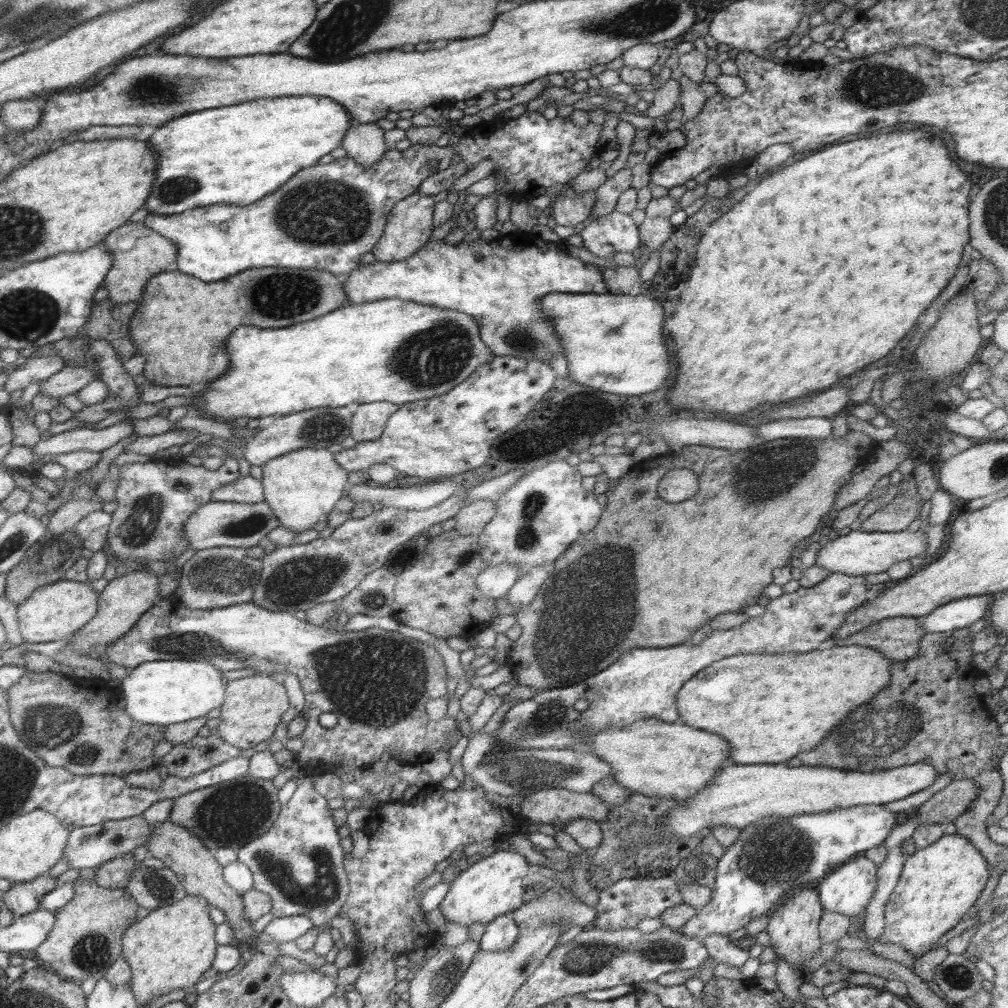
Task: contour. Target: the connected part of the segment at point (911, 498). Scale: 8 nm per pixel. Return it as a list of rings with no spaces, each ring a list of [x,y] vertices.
[[[902,475],[898,483],[899,493],[886,506],[874,511],[862,521],[860,528],[865,532],[894,533],[905,530],[915,522],[924,500],[916,493],[911,475]]]

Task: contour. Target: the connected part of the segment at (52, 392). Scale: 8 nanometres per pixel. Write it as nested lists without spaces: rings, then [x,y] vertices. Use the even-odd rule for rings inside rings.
[[[82,366],[63,367],[60,371],[48,376],[39,384],[39,394],[63,398],[68,394],[76,394],[83,386],[94,380],[94,370]]]

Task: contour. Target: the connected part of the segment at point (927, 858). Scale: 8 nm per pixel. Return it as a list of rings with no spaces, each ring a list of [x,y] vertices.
[[[961,835],[941,836],[927,848],[904,860],[901,874],[884,906],[885,926],[879,944],[899,944],[907,953],[923,955],[937,946],[939,937],[967,915],[988,881],[988,862]]]

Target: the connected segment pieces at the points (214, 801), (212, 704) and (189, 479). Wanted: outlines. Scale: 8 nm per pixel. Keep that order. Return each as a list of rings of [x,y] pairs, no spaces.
[[[245,777],[240,781],[219,782],[214,786],[207,786],[172,798],[168,822],[185,827],[187,831],[197,836],[212,851],[219,847],[238,850],[238,848],[241,848],[247,842],[251,842],[251,840],[257,838],[260,834],[265,834],[269,827],[273,825],[273,822],[275,822],[275,819],[279,815],[281,805],[277,795],[278,788],[275,788],[270,780]]]
[[[204,660],[145,661],[128,669],[121,680],[121,693],[125,701],[125,713],[140,724],[171,724],[205,717],[207,713],[223,704],[227,680],[221,670]]]
[[[227,457],[216,470],[207,470],[201,465],[193,466],[180,458],[149,460],[143,463],[130,463],[118,466],[119,478],[114,488],[117,508],[110,515],[110,525],[106,540],[111,552],[121,561],[162,560],[162,558],[177,558],[188,548],[182,526],[196,510],[212,500],[212,492],[229,484],[238,477],[237,459]]]

